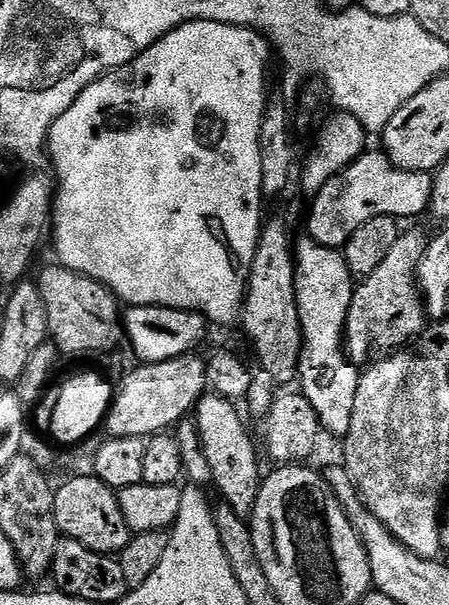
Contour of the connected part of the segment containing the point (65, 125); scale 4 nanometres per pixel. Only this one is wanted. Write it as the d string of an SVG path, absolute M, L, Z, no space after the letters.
M189 20L187 24L182 24L179 28L173 28L164 38L160 38L148 50L144 50L135 60L128 62L124 66L115 68L113 72L106 73L105 76L98 77L93 84L78 95L76 102L59 118L50 128L48 137L48 156L54 159L54 168L58 171L56 175L56 199L52 205L52 236L54 232L54 244L58 247L58 256L65 267L74 272L79 272L81 276L91 276L99 284L109 288L115 297L123 305L133 306L136 304L155 304L165 308L179 308L189 312L198 312L206 317L207 321L218 324L230 324L234 319L239 319L244 308L244 301L248 295L248 281L250 279L250 267L254 261L254 255L258 249L258 236L262 233L264 215L262 216L262 159L260 158L260 136L262 134L262 115L266 113L268 95L266 96L266 59L272 56L272 48L265 36L252 28L240 28L237 24L221 24L211 20Z

